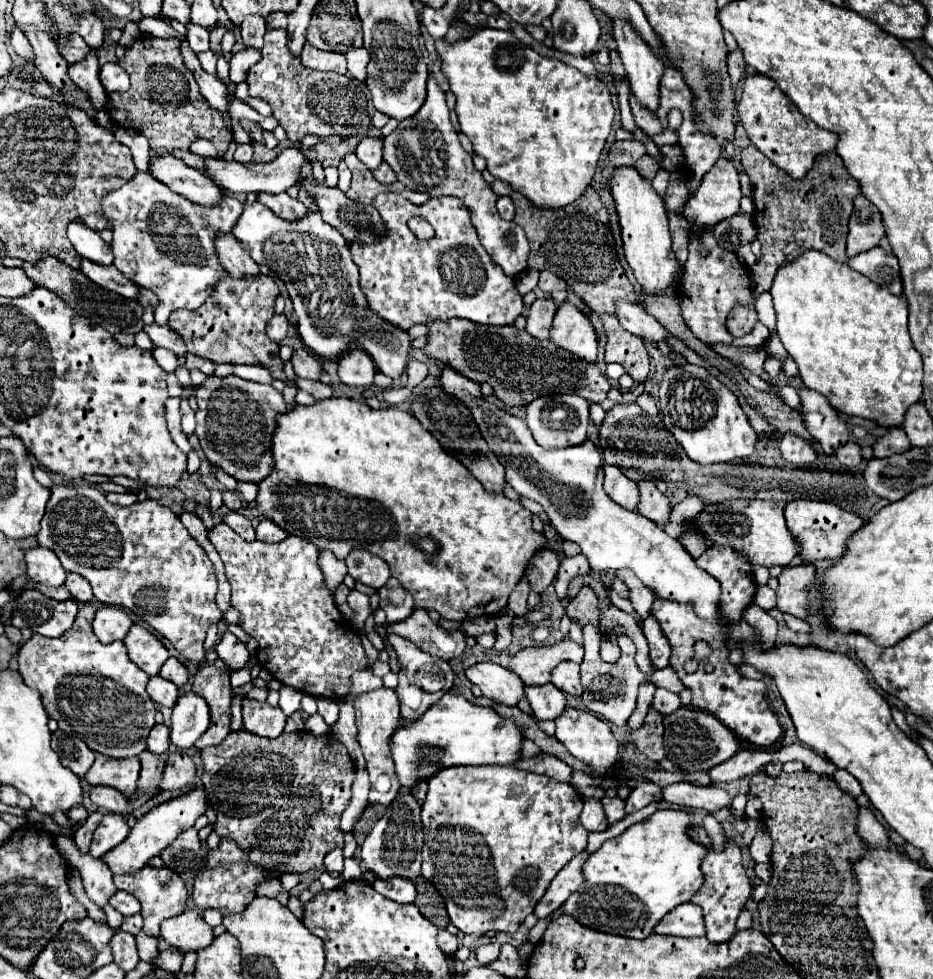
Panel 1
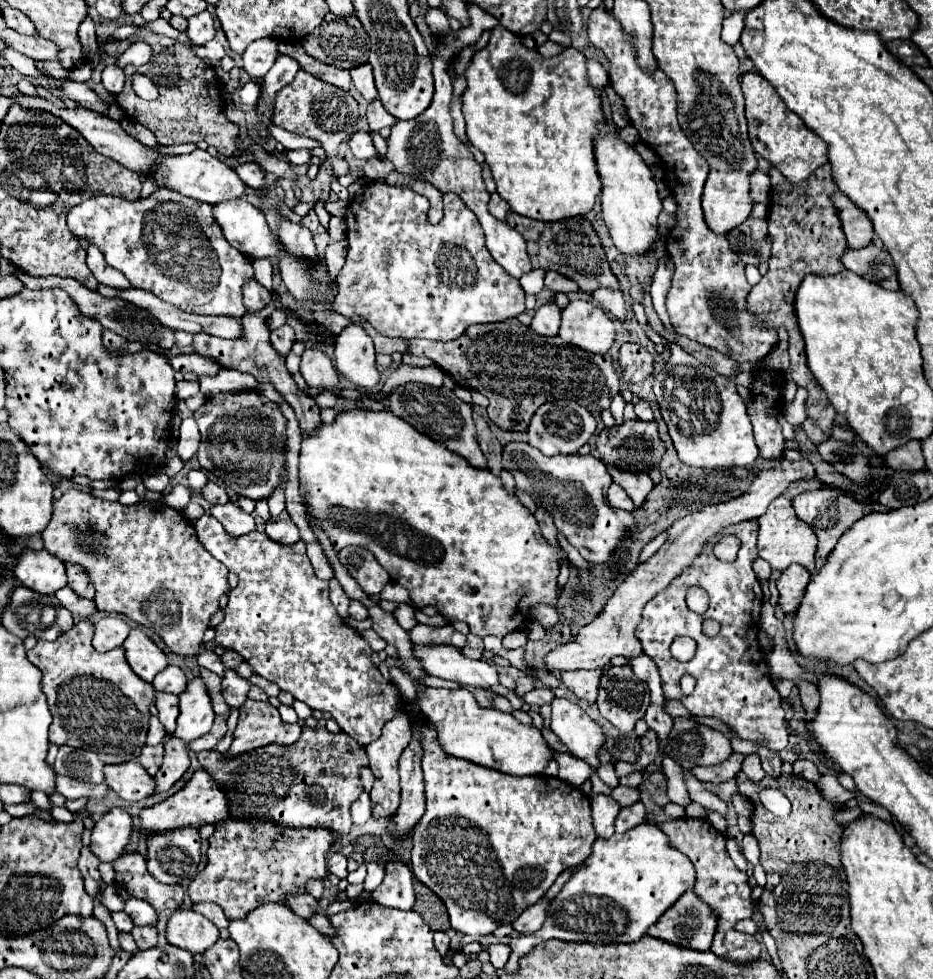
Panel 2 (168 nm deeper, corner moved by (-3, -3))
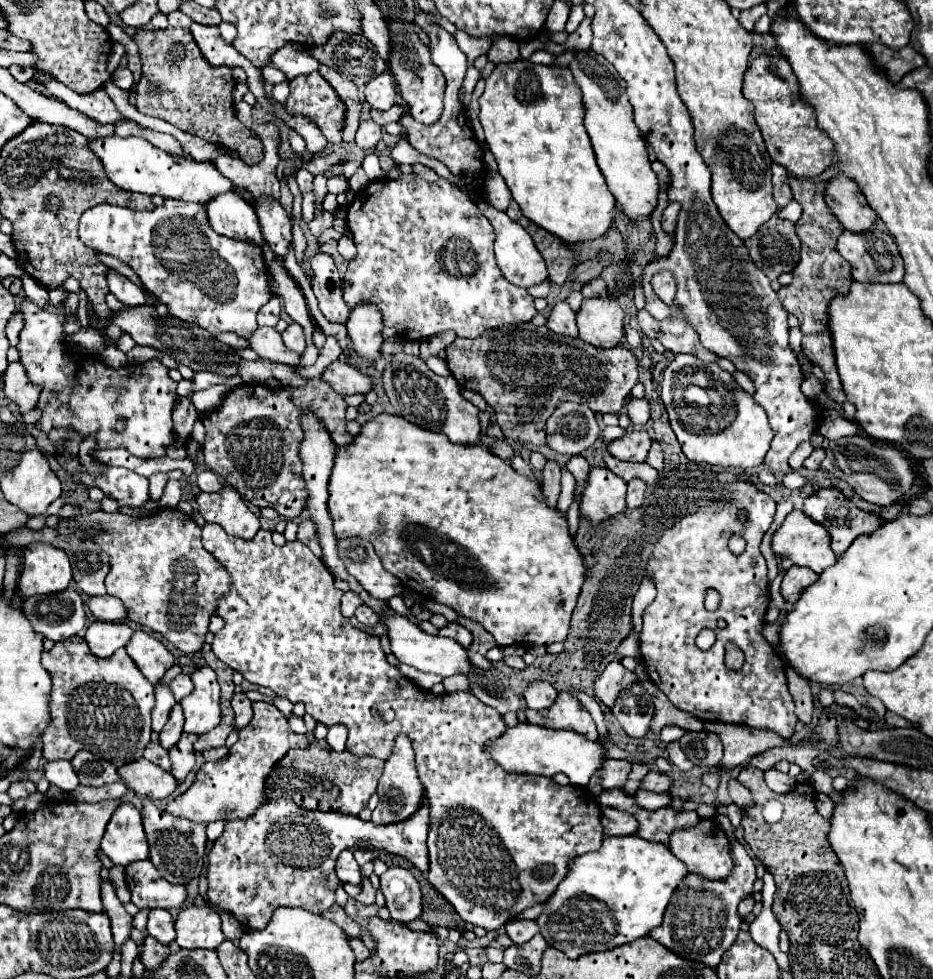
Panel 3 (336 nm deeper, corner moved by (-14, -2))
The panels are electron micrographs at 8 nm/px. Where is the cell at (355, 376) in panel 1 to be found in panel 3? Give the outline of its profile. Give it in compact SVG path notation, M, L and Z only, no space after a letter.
M358 305L350 311L346 327L350 327L350 341L354 353L368 363L376 363L382 355L380 349L384 343L380 335L380 331L384 329L380 311L374 305Z

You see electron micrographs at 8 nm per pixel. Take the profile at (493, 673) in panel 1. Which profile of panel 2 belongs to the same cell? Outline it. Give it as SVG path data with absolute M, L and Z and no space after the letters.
M415 644L415 654L417 654L417 660L421 662L421 668L429 676L453 680L461 686L473 686L473 688L485 688L485 690L499 684L499 674L495 672L495 666L483 660L471 660L453 646Z

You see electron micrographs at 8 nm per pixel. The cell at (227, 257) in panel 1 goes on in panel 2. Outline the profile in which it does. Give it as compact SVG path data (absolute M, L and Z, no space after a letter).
M251 280L243 286L243 304L245 304L245 310L255 314L255 312L261 312L271 300L271 292L267 288L263 288L257 280Z

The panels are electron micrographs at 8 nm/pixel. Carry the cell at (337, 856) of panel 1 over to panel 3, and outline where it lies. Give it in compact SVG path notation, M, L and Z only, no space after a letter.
M342 851L336 861L336 875L342 883L360 883L360 867L352 855L352 851Z

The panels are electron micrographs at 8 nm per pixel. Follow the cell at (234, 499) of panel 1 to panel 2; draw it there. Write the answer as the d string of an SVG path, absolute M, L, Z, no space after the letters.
M211 480L203 486L201 494L203 494L203 498L209 500L211 504L225 504L225 502L229 502L227 492L225 492L221 486L217 486L215 482L211 482Z

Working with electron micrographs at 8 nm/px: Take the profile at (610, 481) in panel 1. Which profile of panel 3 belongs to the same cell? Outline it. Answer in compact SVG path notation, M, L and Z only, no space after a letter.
M634 479L628 483L628 495L626 495L628 509L638 509L642 505L644 491L646 491L646 485L640 479Z

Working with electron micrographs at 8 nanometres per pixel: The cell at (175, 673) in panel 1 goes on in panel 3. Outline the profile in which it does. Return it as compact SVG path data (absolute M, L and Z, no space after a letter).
M180 673L176 679L172 679L170 689L172 689L172 693L174 693L176 701L182 701L182 699L184 699L186 695L190 695L190 693L192 693L192 689L194 689L194 685L192 685L192 681L190 681L190 675Z

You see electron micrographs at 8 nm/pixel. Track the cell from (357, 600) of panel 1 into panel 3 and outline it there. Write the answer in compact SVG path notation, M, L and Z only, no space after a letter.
M360 605L354 615L356 615L356 619L358 619L360 623L364 623L364 625L376 625L376 623L378 623L378 615L376 615L368 605Z

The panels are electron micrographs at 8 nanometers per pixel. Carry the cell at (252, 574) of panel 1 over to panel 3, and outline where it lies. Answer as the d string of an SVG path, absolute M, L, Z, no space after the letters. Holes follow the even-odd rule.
M206 523L202 527L202 543L232 577L230 591L224 595L224 601L220 601L218 609L226 625L212 641L212 651L218 659L230 669L240 671L250 683L270 687L276 695L292 703L302 701L306 713L316 721L328 727L336 723L346 725L346 747L352 753L374 755L386 761L398 733L406 733L412 739L418 777L430 801L428 881L448 899L466 923L486 931L504 927L524 909L546 901L568 875L568 867L578 855L600 849L604 829L598 799L586 787L558 785L550 777L518 775L500 769L500 765L482 751L484 741L498 737L506 729L500 713L478 701L472 693L432 697L432 693L416 687L390 665L380 647L380 637L356 629L350 619L340 613L342 591L334 587L334 577L322 559L304 543L292 541L278 547L272 543L272 533L264 529L252 539L242 539L228 535L216 523ZM480 891L486 893L484 903L478 903Z

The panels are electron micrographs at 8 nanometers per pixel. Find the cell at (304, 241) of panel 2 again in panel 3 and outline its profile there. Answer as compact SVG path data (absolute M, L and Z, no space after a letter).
M316 253L306 261L312 291L320 303L320 311L332 323L346 323L348 307L342 299L342 283L332 255Z

